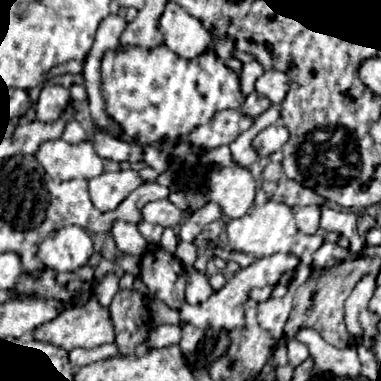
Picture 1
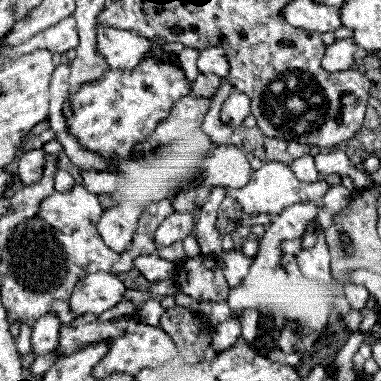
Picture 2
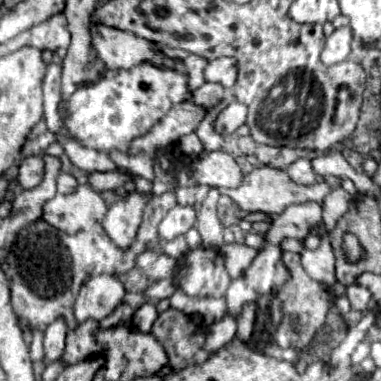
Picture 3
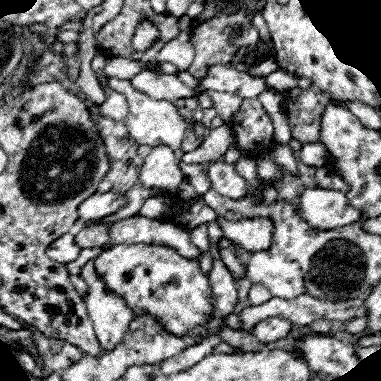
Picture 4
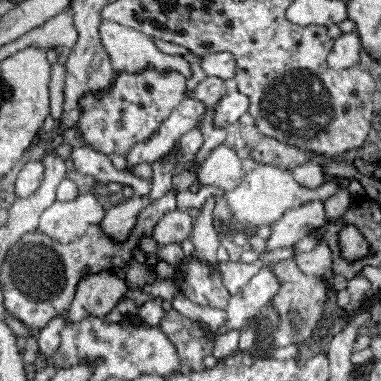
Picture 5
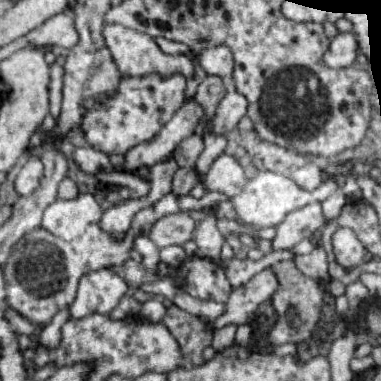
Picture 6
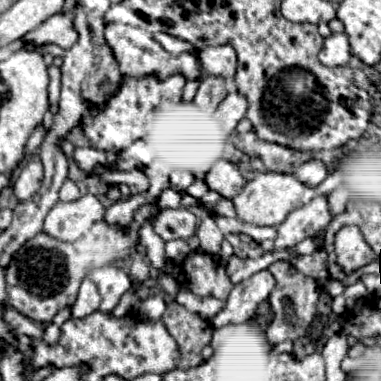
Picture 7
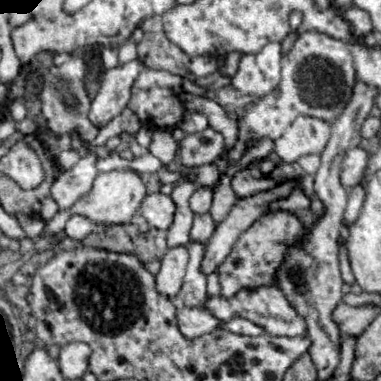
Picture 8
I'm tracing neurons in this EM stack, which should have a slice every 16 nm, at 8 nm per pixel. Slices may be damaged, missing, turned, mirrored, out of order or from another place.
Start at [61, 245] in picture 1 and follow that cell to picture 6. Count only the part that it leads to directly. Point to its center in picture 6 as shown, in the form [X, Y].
[100, 291]

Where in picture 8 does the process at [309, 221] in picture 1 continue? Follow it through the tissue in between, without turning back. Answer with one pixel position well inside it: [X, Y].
[76, 228]

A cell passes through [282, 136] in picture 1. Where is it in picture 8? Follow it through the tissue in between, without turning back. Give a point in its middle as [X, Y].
[168, 280]

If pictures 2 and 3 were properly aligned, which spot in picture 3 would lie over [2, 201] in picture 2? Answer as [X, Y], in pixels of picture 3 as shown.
[4, 204]

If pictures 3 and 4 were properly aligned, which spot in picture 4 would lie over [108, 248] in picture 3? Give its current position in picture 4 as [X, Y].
[282, 231]

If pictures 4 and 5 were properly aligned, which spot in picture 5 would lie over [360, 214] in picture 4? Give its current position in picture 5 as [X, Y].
[73, 321]

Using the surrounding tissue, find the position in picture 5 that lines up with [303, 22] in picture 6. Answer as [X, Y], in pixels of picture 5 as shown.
[307, 25]

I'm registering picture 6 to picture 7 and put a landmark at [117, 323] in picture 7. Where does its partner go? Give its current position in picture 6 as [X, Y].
[118, 324]

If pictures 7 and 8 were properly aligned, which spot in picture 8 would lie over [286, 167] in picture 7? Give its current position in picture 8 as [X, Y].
[104, 231]

